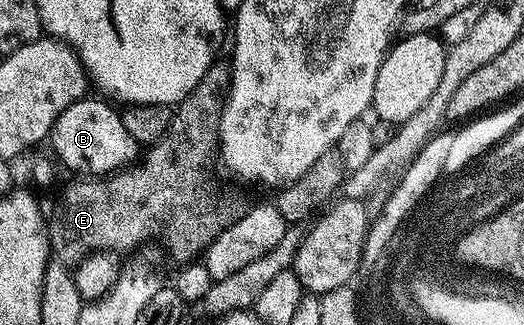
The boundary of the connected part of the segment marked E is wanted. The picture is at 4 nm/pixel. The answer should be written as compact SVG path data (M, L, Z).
M216 60L201 76L197 88L189 92L174 107L167 131L155 143L142 151L141 157L134 164L106 176L87 176L84 182L71 182L59 194L55 202L55 211L49 214L45 233L50 253L54 261L62 262L68 268L79 265L85 256L98 250L131 250L139 246L150 234L167 226L167 246L176 258L176 263L183 264L196 256L202 255L207 246L229 224L233 224L241 213L237 203L227 203L211 191L207 183L207 169L211 158L216 157L219 145L219 114L223 110L223 99L227 92L229 66L226 61Z

